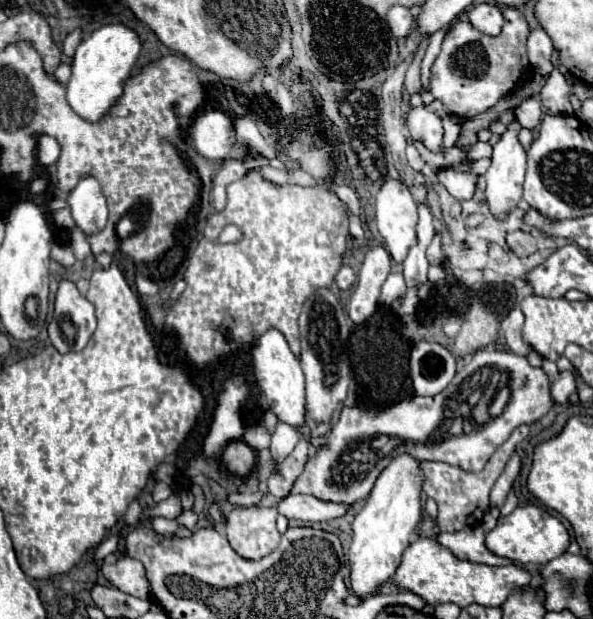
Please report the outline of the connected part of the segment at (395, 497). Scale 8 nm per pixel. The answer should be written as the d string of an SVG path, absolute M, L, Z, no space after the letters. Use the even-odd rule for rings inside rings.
M404 454L396 458L378 476L376 486L370 492L366 506L356 514L352 522L352 544L348 550L350 560L350 588L364 600L372 596L382 584L386 584L400 566L404 550L416 538L416 526L422 520L422 474L418 460Z

